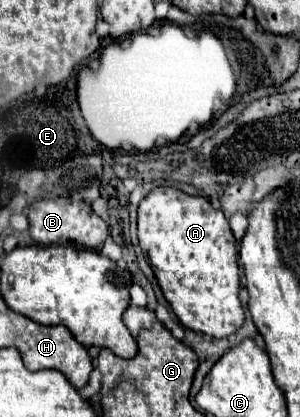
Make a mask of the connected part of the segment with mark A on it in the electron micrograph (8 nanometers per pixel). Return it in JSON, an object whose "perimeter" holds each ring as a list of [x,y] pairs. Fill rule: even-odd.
{"perimeter":[[[174,187],[152,189],[138,207],[138,241],[142,251],[148,255],[158,285],[176,313],[178,321],[196,333],[210,335],[214,339],[236,333],[244,323],[244,307],[238,299],[240,291],[240,267],[238,267],[238,245],[228,227],[228,219],[222,211],[216,211],[208,199],[186,195]]]}

